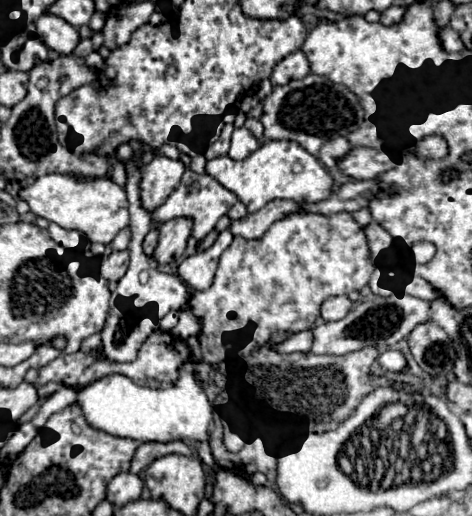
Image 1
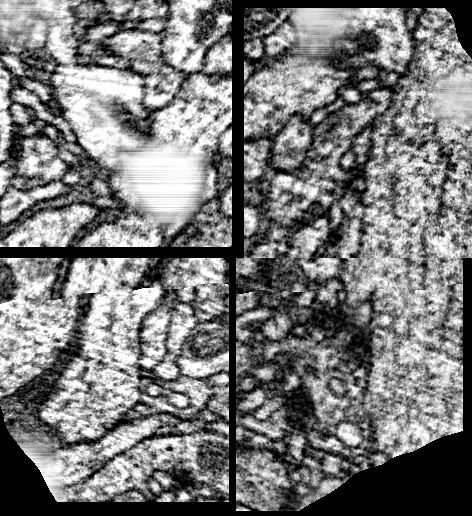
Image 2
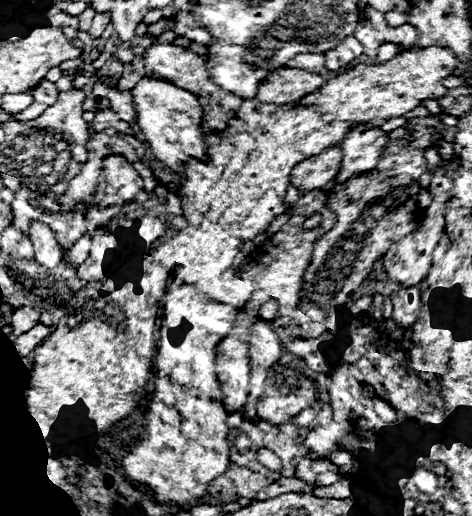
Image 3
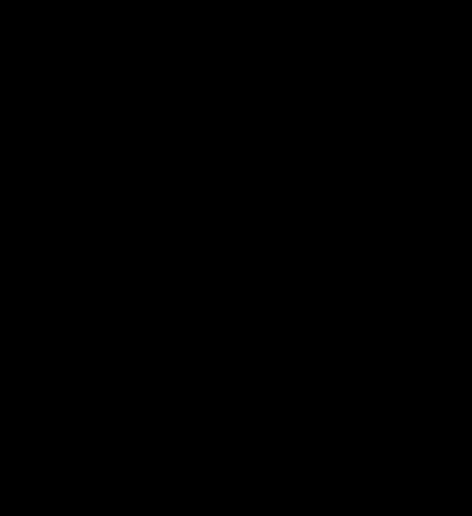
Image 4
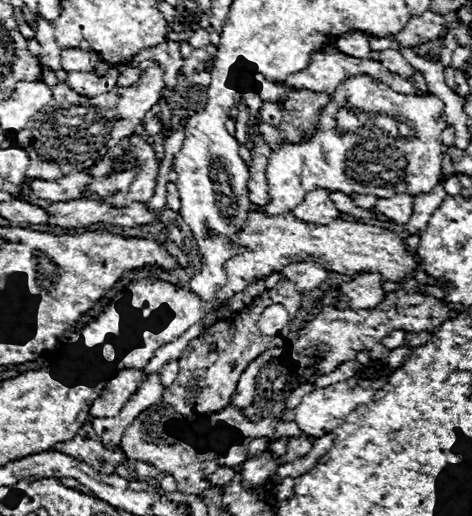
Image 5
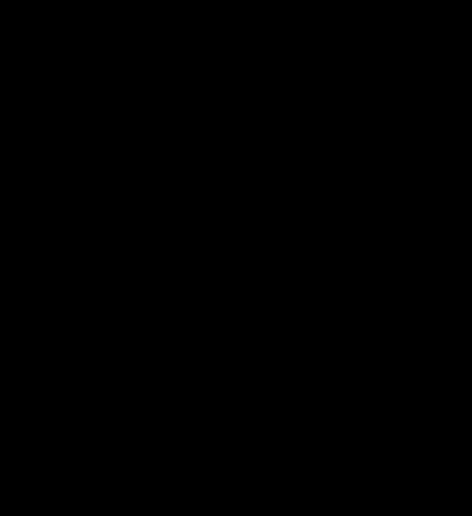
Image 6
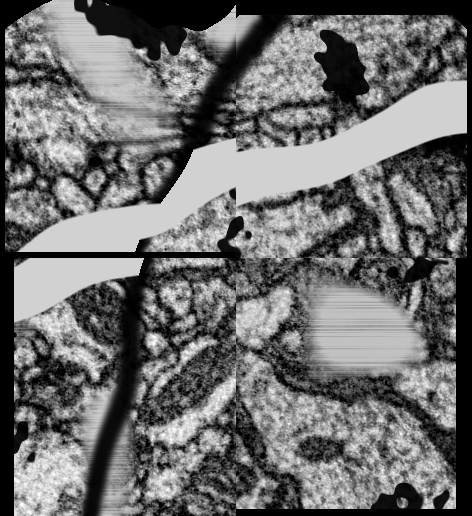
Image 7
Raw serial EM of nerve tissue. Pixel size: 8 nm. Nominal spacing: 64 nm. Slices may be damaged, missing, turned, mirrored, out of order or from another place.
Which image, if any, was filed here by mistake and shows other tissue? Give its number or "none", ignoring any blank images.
1

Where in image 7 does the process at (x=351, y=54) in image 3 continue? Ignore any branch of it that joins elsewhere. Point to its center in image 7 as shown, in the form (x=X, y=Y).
(x=73, y=195)

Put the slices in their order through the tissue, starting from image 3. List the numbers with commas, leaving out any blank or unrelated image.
3, 2, 5, 7

